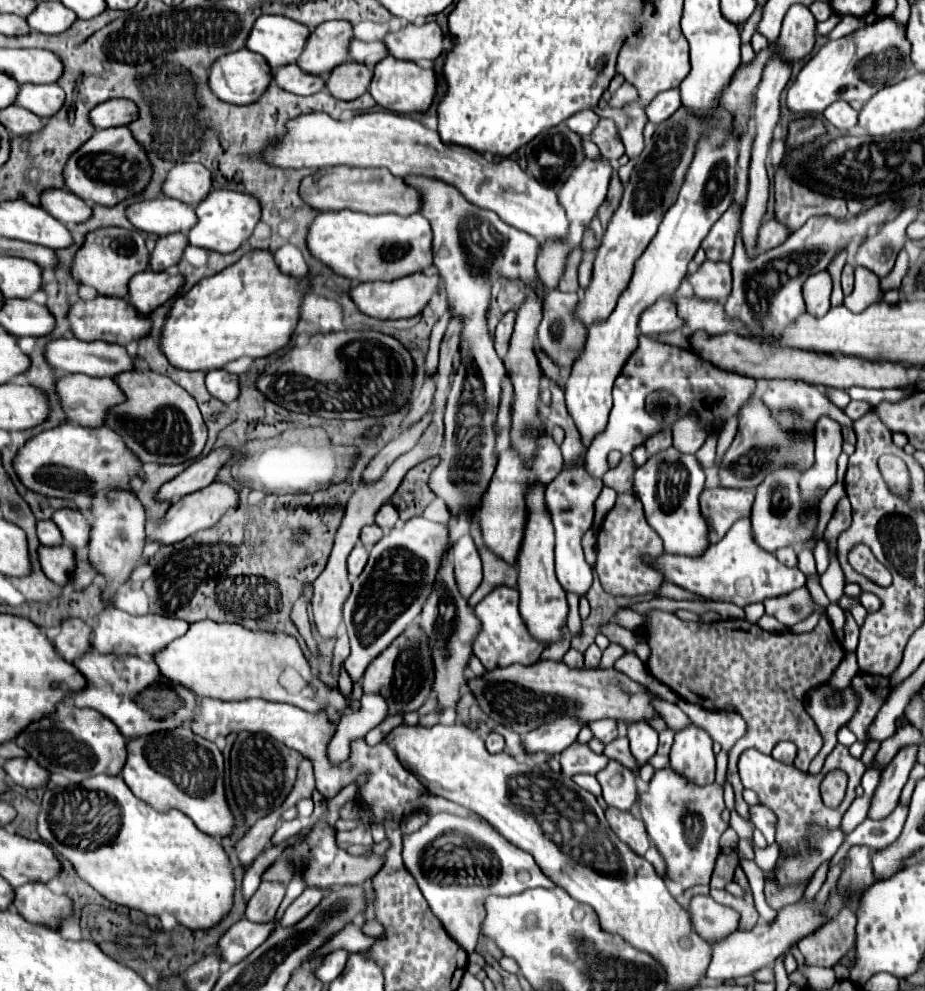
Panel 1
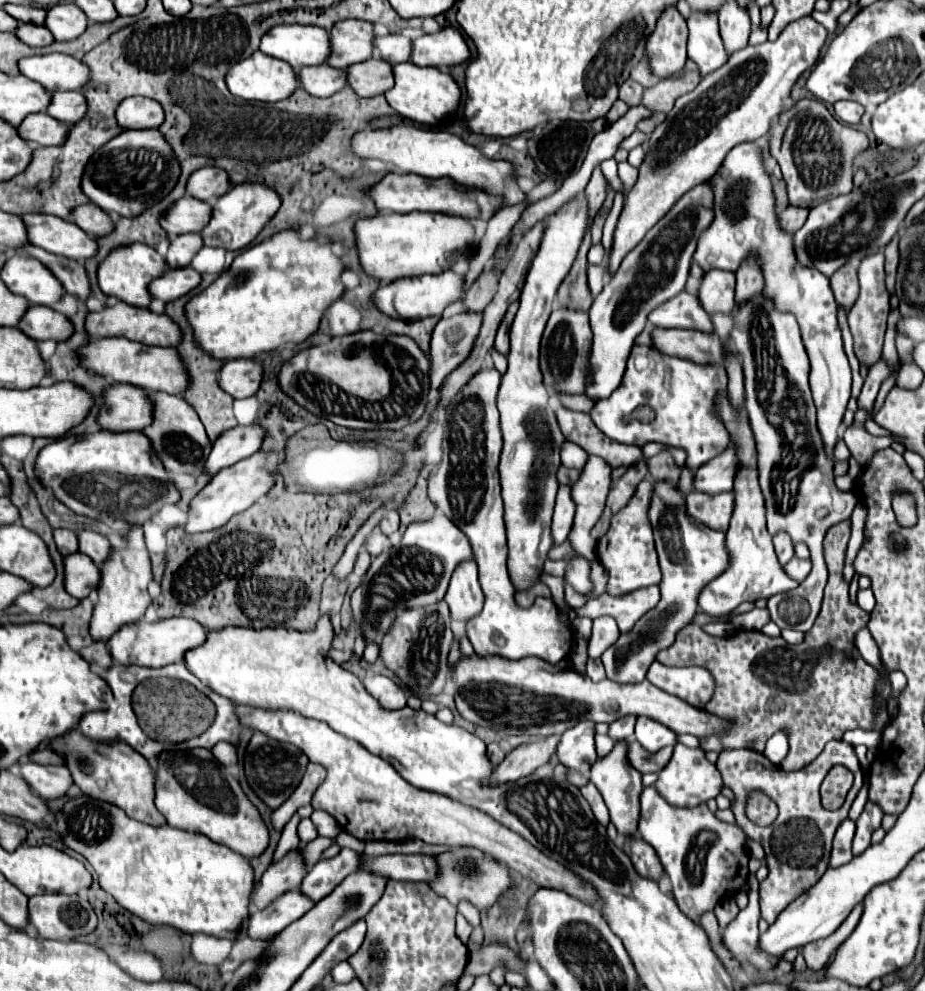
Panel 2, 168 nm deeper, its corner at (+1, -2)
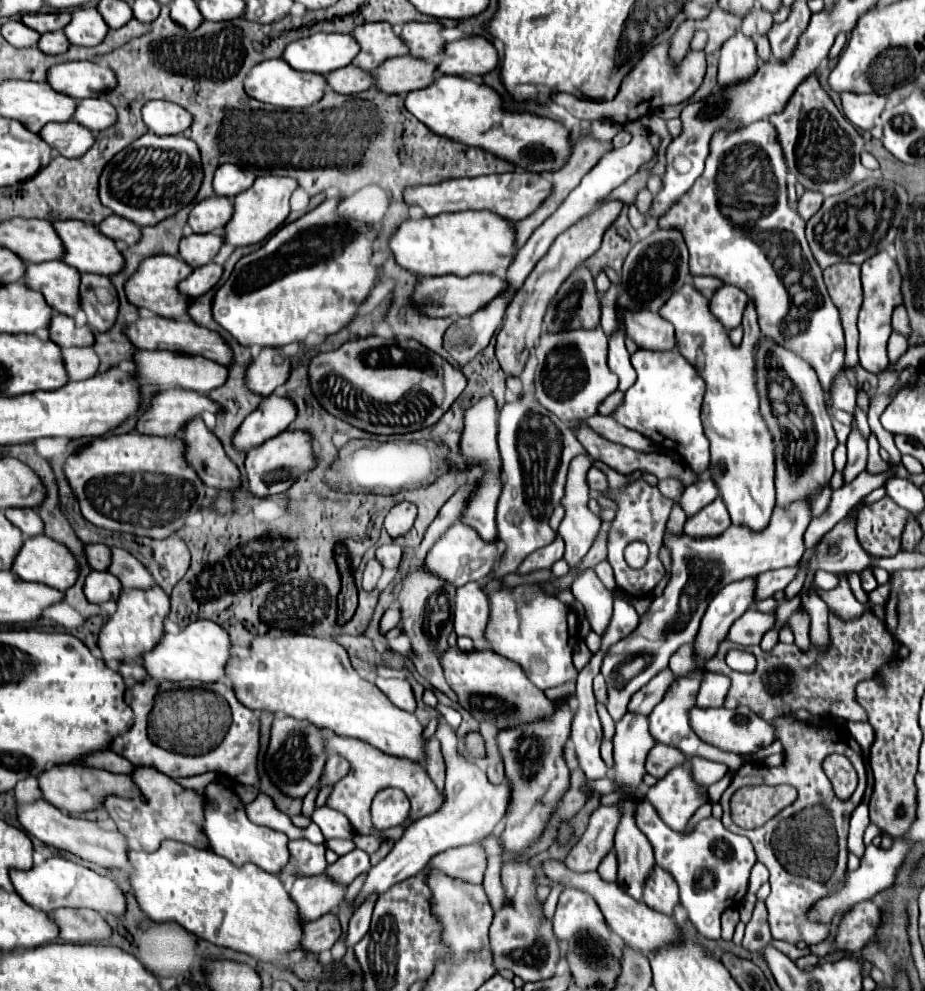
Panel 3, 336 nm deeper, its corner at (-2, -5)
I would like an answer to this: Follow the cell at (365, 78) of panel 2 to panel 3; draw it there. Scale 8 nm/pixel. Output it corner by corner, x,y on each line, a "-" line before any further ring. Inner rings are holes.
416,56
390,58
374,74
374,84
388,94
408,94
426,88
436,80
436,64
428,64

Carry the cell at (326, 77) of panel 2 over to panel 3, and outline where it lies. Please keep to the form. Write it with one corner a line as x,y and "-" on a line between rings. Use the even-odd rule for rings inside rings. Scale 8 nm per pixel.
350,64
342,70
334,70
334,72
326,74
326,78
328,78
328,86
340,94
364,92
374,84
374,76
354,64

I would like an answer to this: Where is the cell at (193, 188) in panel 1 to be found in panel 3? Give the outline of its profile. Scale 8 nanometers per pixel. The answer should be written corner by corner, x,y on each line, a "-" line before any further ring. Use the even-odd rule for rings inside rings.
222,164
214,176
214,190
218,196
234,198
254,184
256,176
236,164

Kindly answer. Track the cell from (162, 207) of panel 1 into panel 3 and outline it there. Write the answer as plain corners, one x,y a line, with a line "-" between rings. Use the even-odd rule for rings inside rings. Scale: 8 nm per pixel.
212,196
198,202
188,218
188,226
192,232
206,234
206,232
222,232
224,226
232,218
232,200
226,196

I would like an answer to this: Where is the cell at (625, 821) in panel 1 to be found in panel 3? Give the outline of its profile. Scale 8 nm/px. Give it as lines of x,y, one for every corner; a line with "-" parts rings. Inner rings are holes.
654,868
644,886
644,902
660,914
672,914
678,904
678,886
662,868

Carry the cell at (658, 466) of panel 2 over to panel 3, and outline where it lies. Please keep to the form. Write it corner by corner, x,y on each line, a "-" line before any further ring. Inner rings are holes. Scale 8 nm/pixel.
668,478
668,480
658,482
658,490
662,492
662,496
666,496
670,500
678,500
684,488
682,488
682,482
678,482
676,478

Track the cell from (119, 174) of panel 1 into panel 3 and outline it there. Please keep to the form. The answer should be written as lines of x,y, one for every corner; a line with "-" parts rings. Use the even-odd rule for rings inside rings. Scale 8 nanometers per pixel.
148,132
108,162
100,176
100,200
114,214
138,222
138,226
154,226
188,206
202,180
204,168
194,140
182,134
158,136

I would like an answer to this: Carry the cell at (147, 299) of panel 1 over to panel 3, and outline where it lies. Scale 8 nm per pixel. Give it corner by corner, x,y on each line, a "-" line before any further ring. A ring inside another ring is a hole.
206,264
196,268
186,280
182,280
178,286
182,290
182,294
188,294
192,298
198,298
202,294
206,294
212,286
218,284
218,280
222,278
224,268
220,264

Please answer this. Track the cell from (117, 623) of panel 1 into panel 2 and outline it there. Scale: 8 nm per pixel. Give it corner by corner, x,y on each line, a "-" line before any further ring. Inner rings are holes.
171,617
171,619
161,619
157,623
147,623
147,621
135,621
129,625
123,625
119,631
115,631
107,639
107,649
113,657
115,663
121,663
125,667
129,665
141,665
141,667
163,667
175,661
183,659
183,651
197,647
203,643
205,631
195,619
187,617

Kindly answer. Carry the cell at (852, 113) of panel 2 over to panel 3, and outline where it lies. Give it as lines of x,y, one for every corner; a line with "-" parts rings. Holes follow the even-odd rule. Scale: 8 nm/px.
844,92
842,94
842,110
844,116
858,128
870,130
876,124
876,118
882,114
884,106
888,102
886,94
854,94
854,92

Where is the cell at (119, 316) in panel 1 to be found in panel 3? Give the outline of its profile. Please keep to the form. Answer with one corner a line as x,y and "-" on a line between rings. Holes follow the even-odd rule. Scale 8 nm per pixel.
160,316
138,318
126,328
126,334
132,340
132,344
140,350
170,350
178,354
196,354
196,356
204,356
208,360
220,362
226,368
230,368
234,360
232,348
224,342
224,338
218,332
198,326
192,320
170,320
170,318
160,318

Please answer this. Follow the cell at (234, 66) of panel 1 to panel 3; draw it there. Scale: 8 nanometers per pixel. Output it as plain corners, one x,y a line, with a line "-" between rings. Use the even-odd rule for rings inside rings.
266,60
254,66
246,76
246,92
266,104
280,106
280,108
308,108
322,100
326,92
326,76
312,74
312,72
298,72
286,60

